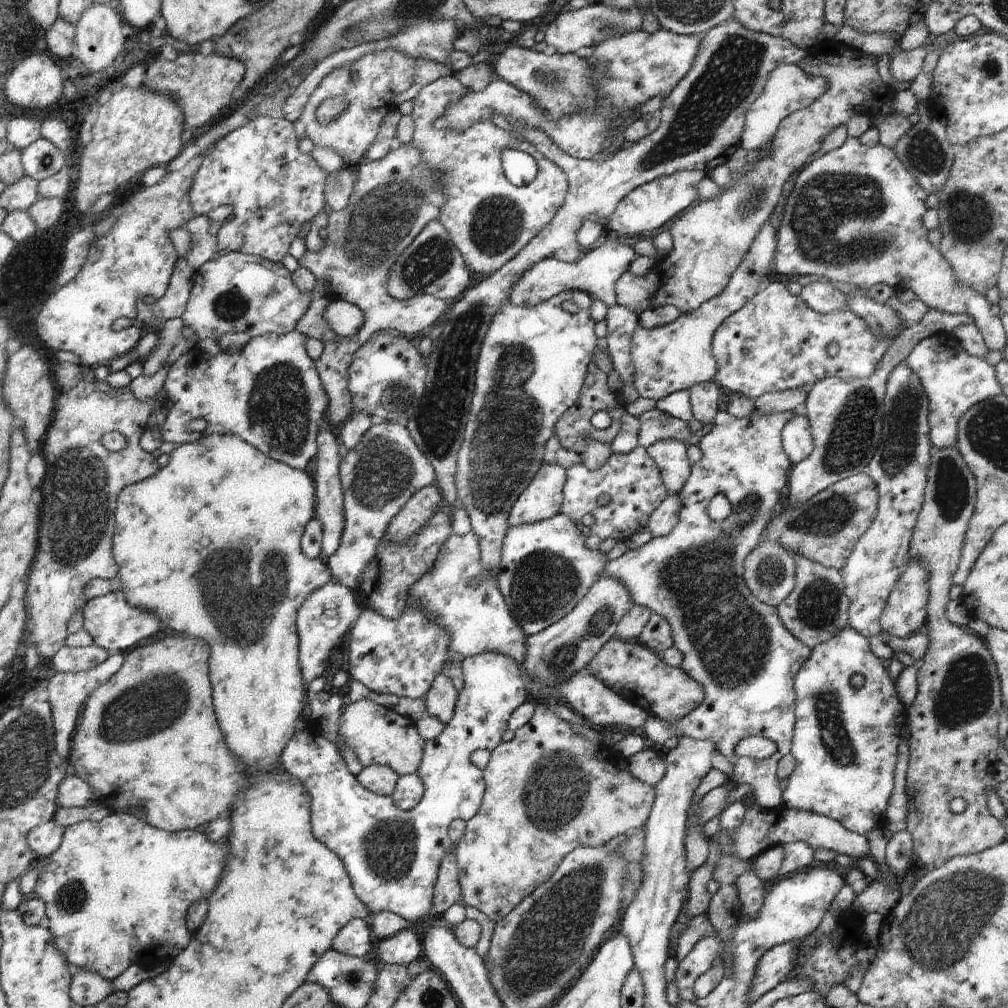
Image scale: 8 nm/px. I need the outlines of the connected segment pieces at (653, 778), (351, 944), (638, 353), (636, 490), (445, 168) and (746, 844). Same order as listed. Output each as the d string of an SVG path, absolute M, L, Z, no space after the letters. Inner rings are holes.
M654 747L648 748L628 758L629 771L634 778L655 786L666 772L664 754Z
M365 919L350 920L332 940L331 948L351 957L364 958L374 951L374 935Z
M766 220L722 294L704 302L692 312L680 313L674 322L666 326L646 330L638 323L638 330L632 336L628 355L634 363L636 372L633 383L640 397L659 401L675 392L688 390L695 384L712 381L714 374L718 372L718 362L712 354L714 332L724 320L740 310L763 289L767 283L766 276L771 279L770 264L776 253L776 241L776 229L770 220Z
M642 445L634 448L630 454L612 453L610 460L598 470L588 470L581 463L565 471L564 502L560 513L576 524L582 516L590 514L594 523L584 532L587 535L596 534L600 540L614 538L616 542L626 543L634 532L646 528L650 515L669 495L656 462Z
M454 74L439 77L424 85L412 99L411 115L416 128L411 143L422 152L422 162L426 162L432 172L445 177L443 183L447 200L442 205L438 222L446 228L451 243L458 248L469 270L476 274L490 274L512 260L536 234L550 224L564 204L568 181L566 173L542 156L532 144L513 137L508 130L492 122L476 122L462 132L433 128L432 122L442 118L448 106L456 104L468 91ZM504 148L530 154L537 162L538 170L530 184L518 187L504 176Z
M783 803L776 810L748 809L742 824L732 834L732 852L738 860L754 860L761 852L772 846L798 841L806 842L814 850L822 848L822 850L834 850L838 854L846 854L853 860L864 858L870 852L868 840L864 835L853 833L837 820L806 810L786 808Z

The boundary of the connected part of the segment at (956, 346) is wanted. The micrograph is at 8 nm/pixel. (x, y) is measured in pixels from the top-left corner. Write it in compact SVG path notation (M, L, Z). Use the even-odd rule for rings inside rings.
M942 332L921 340L906 357L906 366L920 378L929 400L930 444L934 450L952 448L957 444L957 422L978 402L1002 395L1002 386L995 375L995 367L985 357L970 356L956 337Z

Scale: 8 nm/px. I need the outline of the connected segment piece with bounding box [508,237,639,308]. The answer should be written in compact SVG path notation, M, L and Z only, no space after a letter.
M610 237L601 246L584 252L576 262L567 263L555 258L547 258L538 262L536 266L532 266L532 270L526 270L518 278L518 282L510 290L508 300L516 306L534 308L564 290L582 290L591 294L594 299L602 300L608 308L612 308L617 304L613 296L615 282L622 276L622 273L628 271L630 264L638 256L633 247L622 245L622 242Z

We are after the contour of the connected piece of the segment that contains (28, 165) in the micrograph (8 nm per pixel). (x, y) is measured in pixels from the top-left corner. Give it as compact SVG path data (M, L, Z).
M46 139L35 140L28 148L21 150L21 161L24 174L39 182L58 174L67 164L67 152L58 150Z

